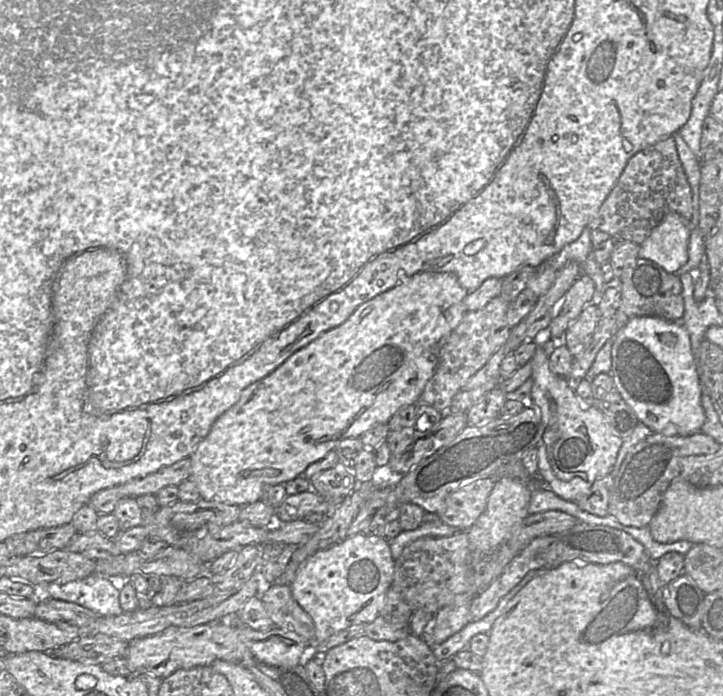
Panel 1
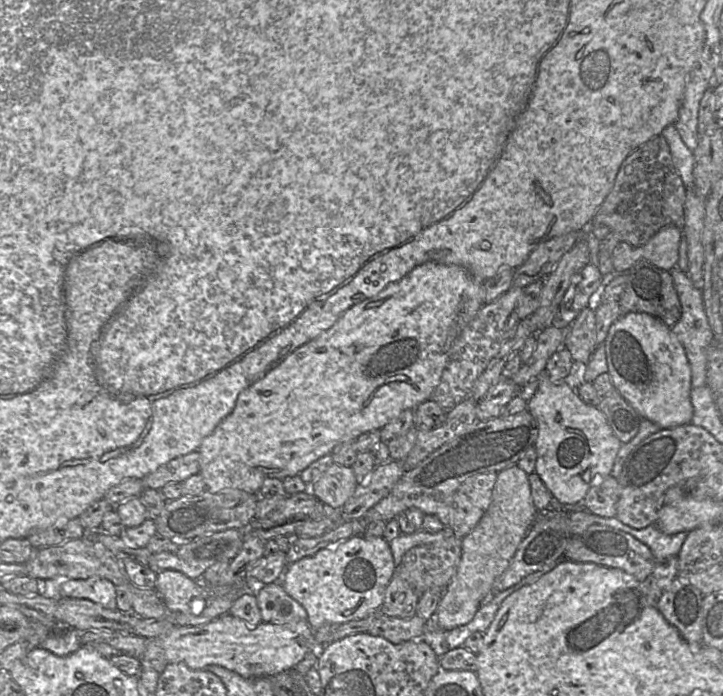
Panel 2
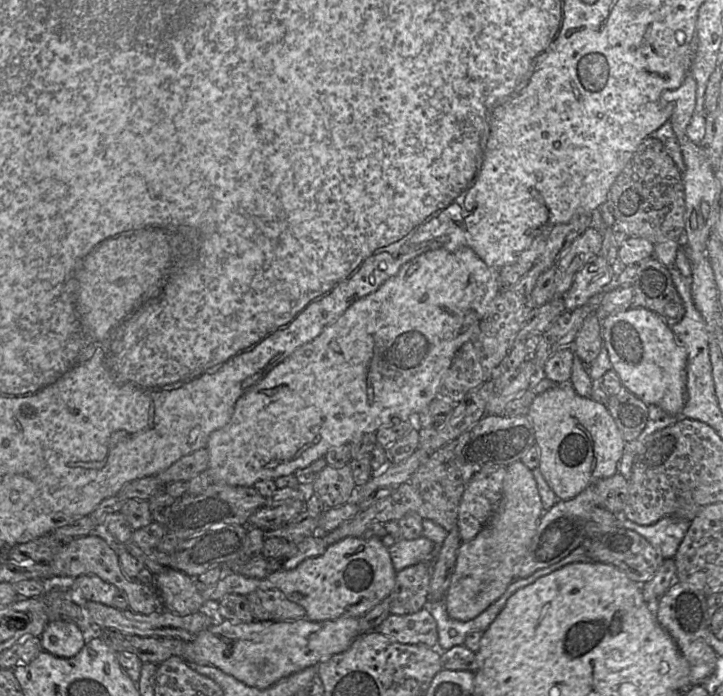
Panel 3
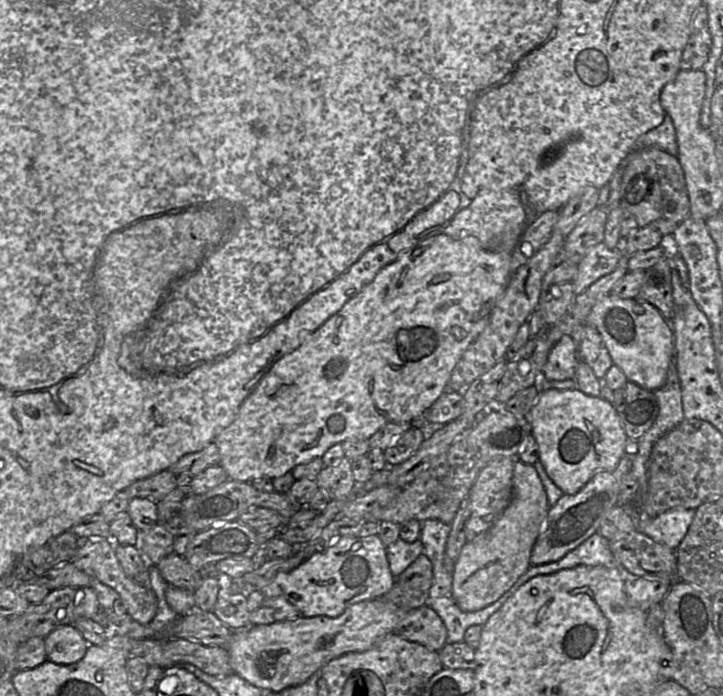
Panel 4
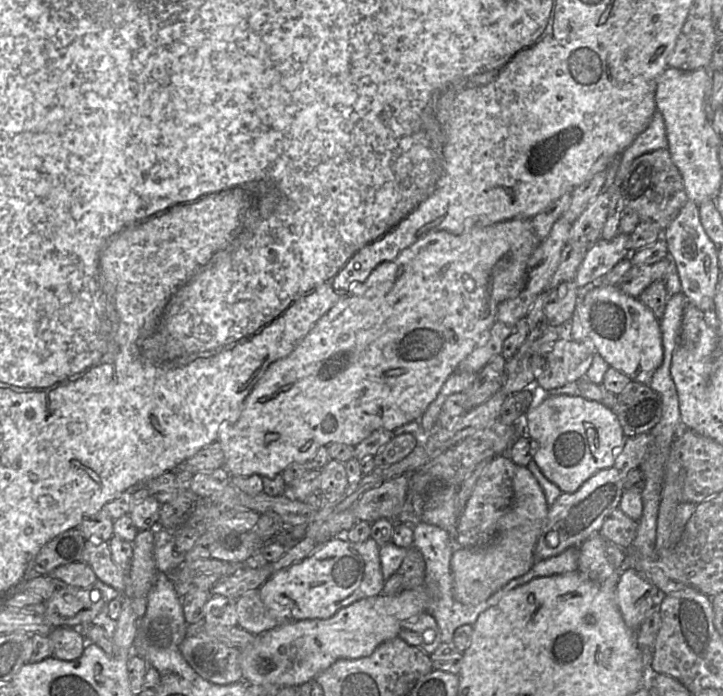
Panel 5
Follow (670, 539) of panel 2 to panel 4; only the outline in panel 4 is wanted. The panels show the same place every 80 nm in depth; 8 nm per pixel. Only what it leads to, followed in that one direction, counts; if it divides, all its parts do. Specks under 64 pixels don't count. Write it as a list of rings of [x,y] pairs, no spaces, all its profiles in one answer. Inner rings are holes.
[[[677,507],[655,518],[635,516],[633,523],[636,531],[676,551],[686,535],[694,515],[695,509]]]

